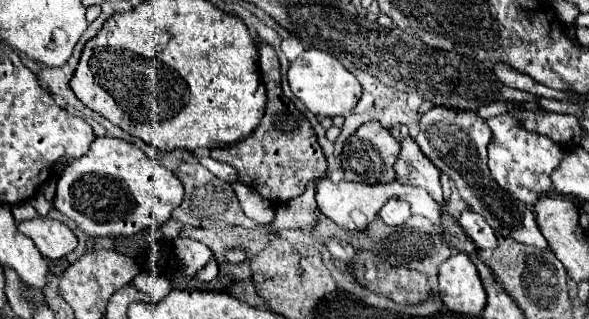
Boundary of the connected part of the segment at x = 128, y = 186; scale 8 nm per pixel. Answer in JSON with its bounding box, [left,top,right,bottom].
[54,137,184,237]

